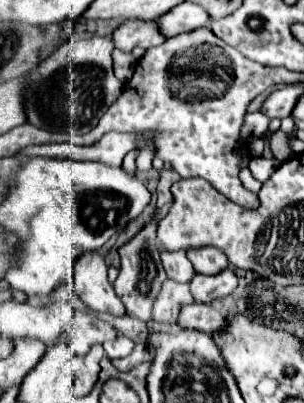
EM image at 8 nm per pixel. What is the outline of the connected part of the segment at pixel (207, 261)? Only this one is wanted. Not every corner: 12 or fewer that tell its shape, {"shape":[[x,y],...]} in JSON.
{"shape":[[213,246],[189,250],[197,274],[213,276],[229,268]]}

